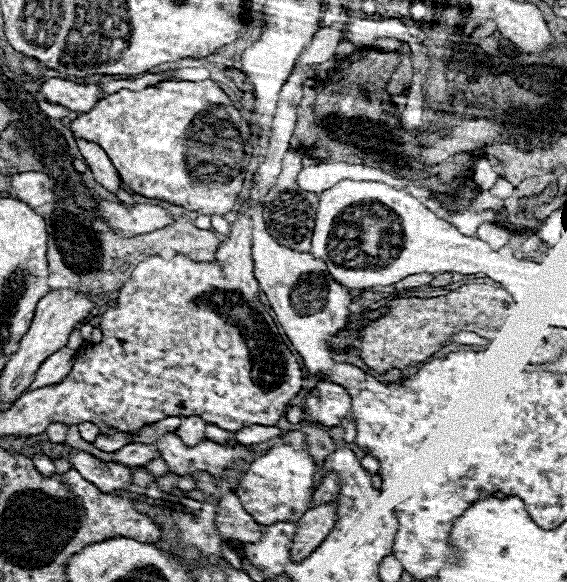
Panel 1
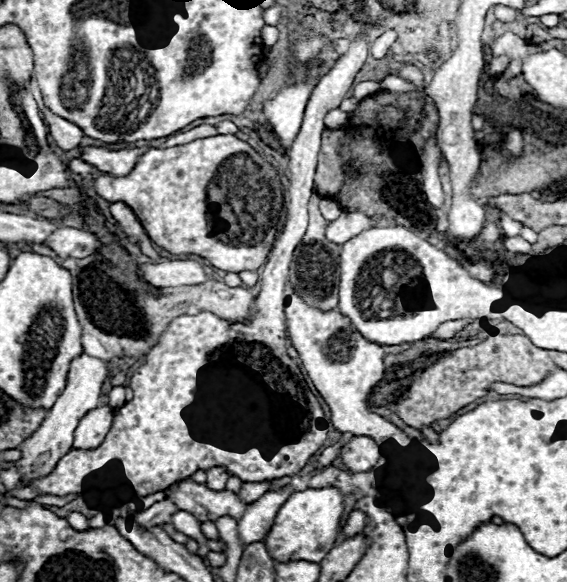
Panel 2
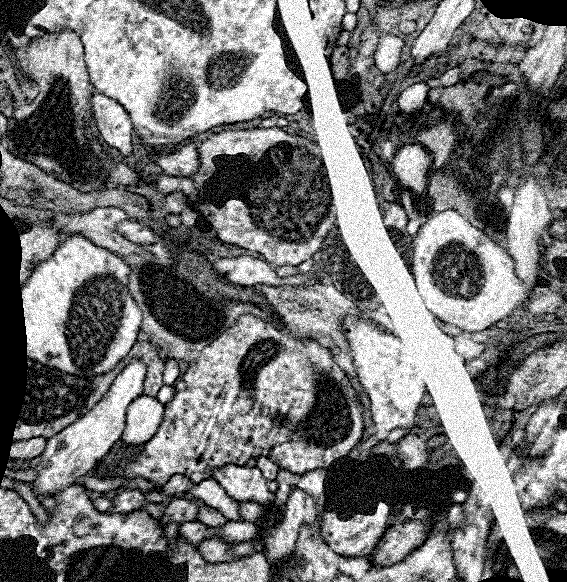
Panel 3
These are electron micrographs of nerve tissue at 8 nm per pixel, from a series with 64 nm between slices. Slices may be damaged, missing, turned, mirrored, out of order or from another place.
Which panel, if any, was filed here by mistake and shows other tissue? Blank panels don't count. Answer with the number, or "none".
none

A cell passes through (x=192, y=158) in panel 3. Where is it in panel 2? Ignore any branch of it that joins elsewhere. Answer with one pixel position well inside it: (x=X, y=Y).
(x=117, y=163)

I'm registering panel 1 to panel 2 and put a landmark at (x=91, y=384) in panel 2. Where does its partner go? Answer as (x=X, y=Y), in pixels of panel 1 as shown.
(x=58, y=325)

